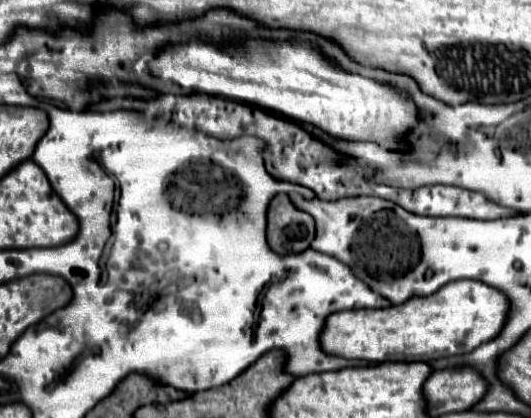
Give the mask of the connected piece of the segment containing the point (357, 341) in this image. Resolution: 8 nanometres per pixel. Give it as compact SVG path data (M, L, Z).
M454 280L436 294L410 298L400 306L330 314L322 332L322 348L328 354L370 362L428 362L470 354L480 344L494 340L508 316L510 300L502 290L480 280Z

